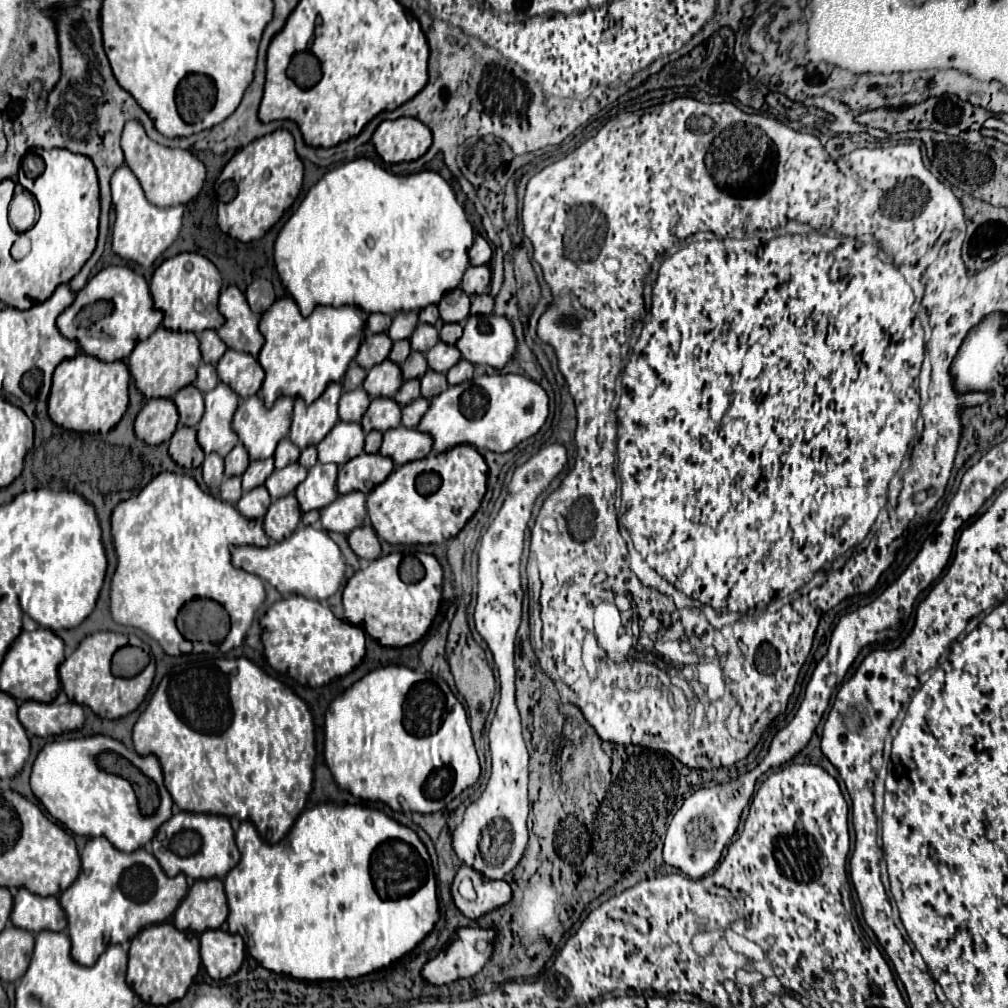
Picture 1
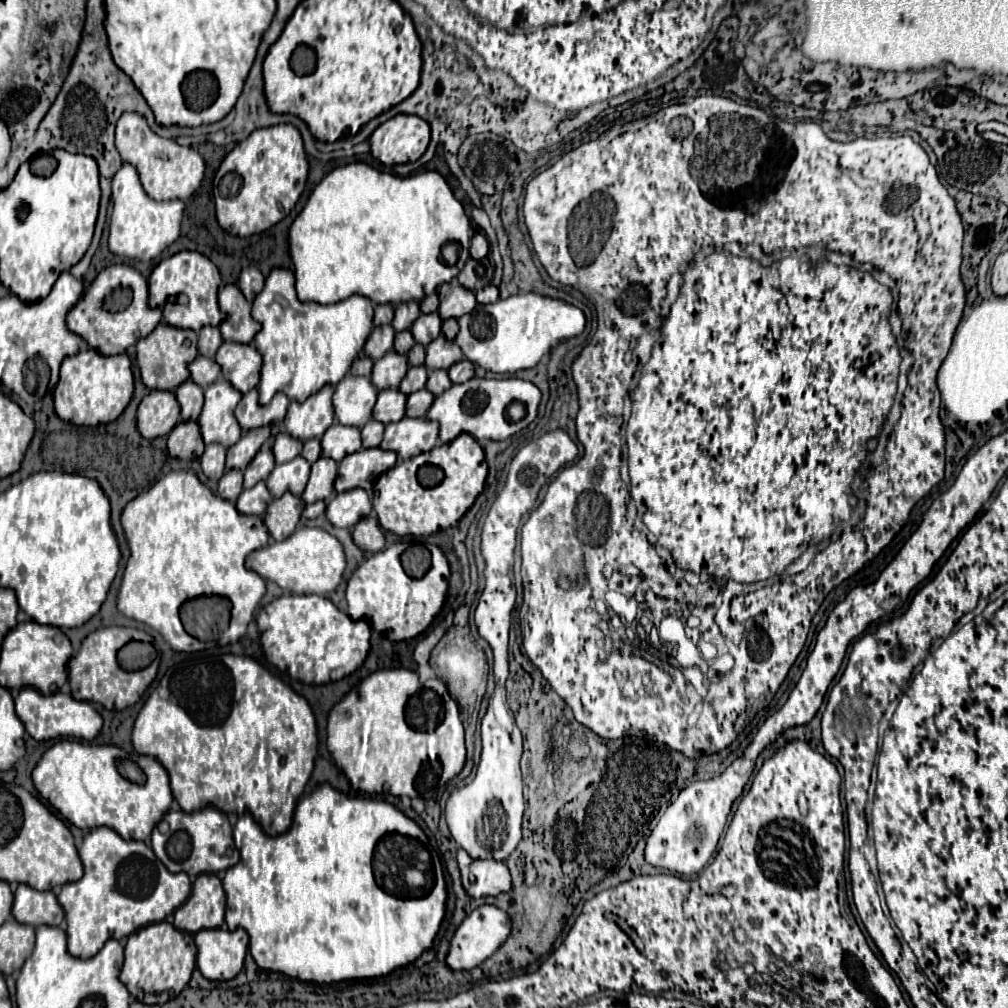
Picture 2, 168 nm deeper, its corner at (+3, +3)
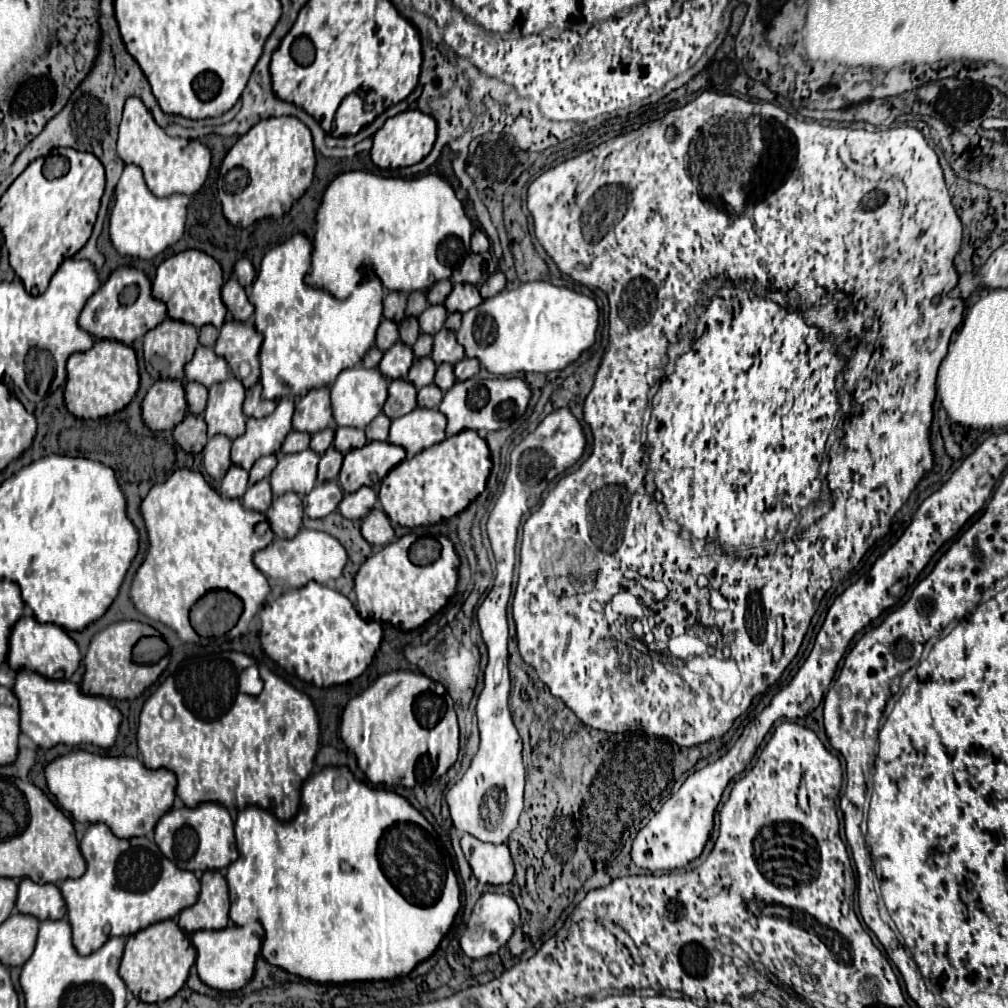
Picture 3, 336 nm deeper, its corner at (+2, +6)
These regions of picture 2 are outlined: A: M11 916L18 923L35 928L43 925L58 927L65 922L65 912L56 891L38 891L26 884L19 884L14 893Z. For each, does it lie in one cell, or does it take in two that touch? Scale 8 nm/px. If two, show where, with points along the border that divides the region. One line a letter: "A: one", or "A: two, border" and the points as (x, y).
A: one

